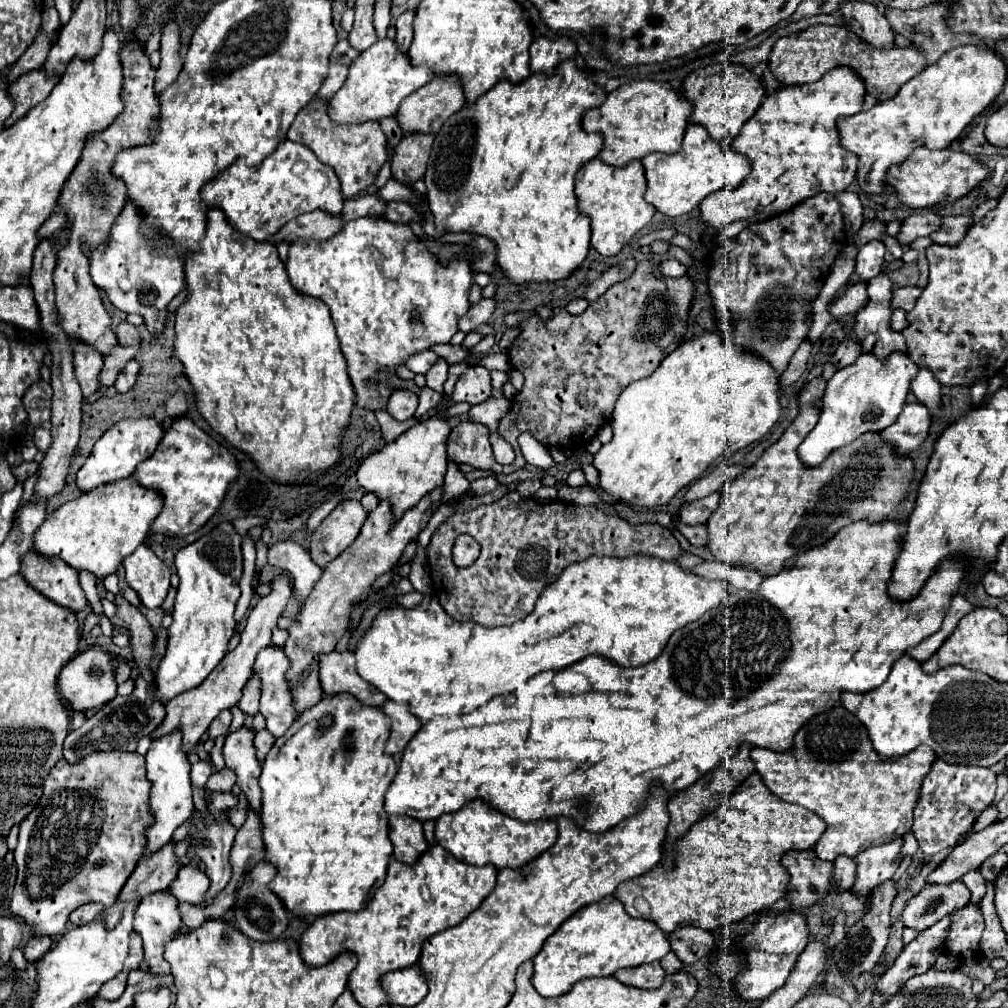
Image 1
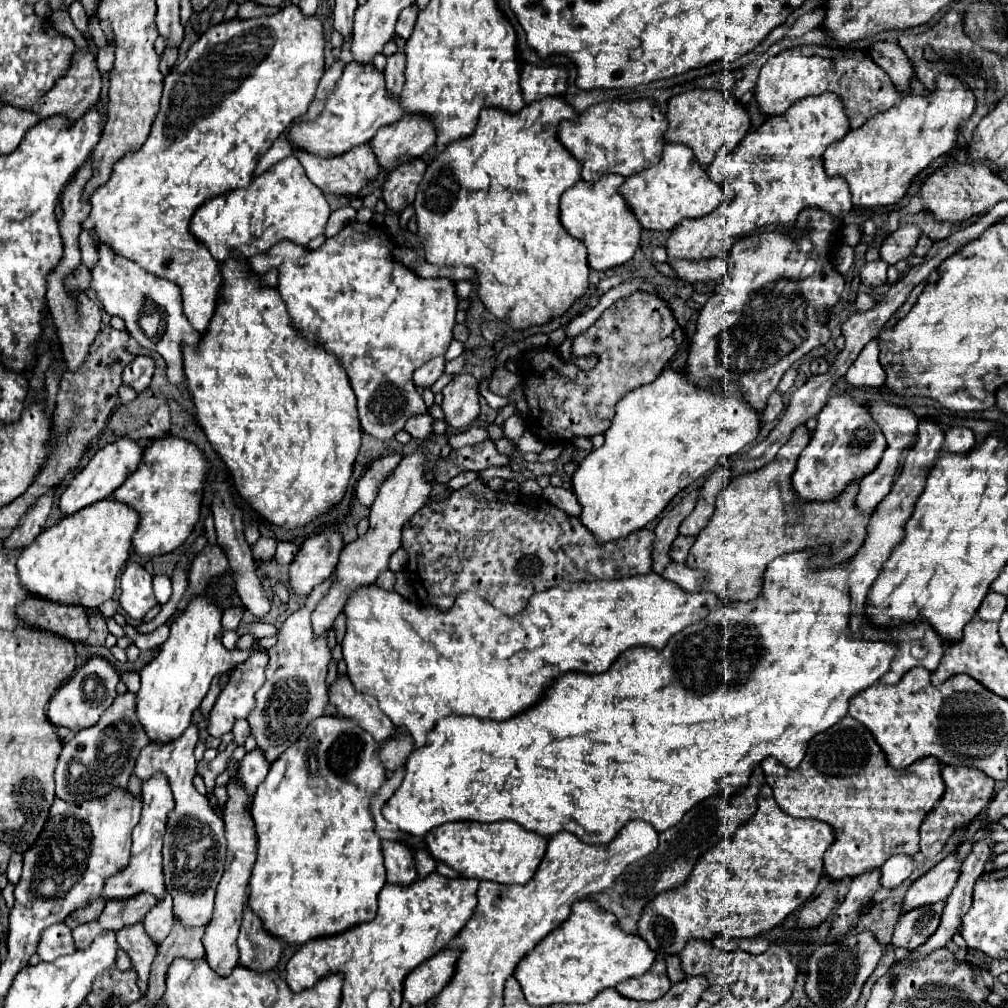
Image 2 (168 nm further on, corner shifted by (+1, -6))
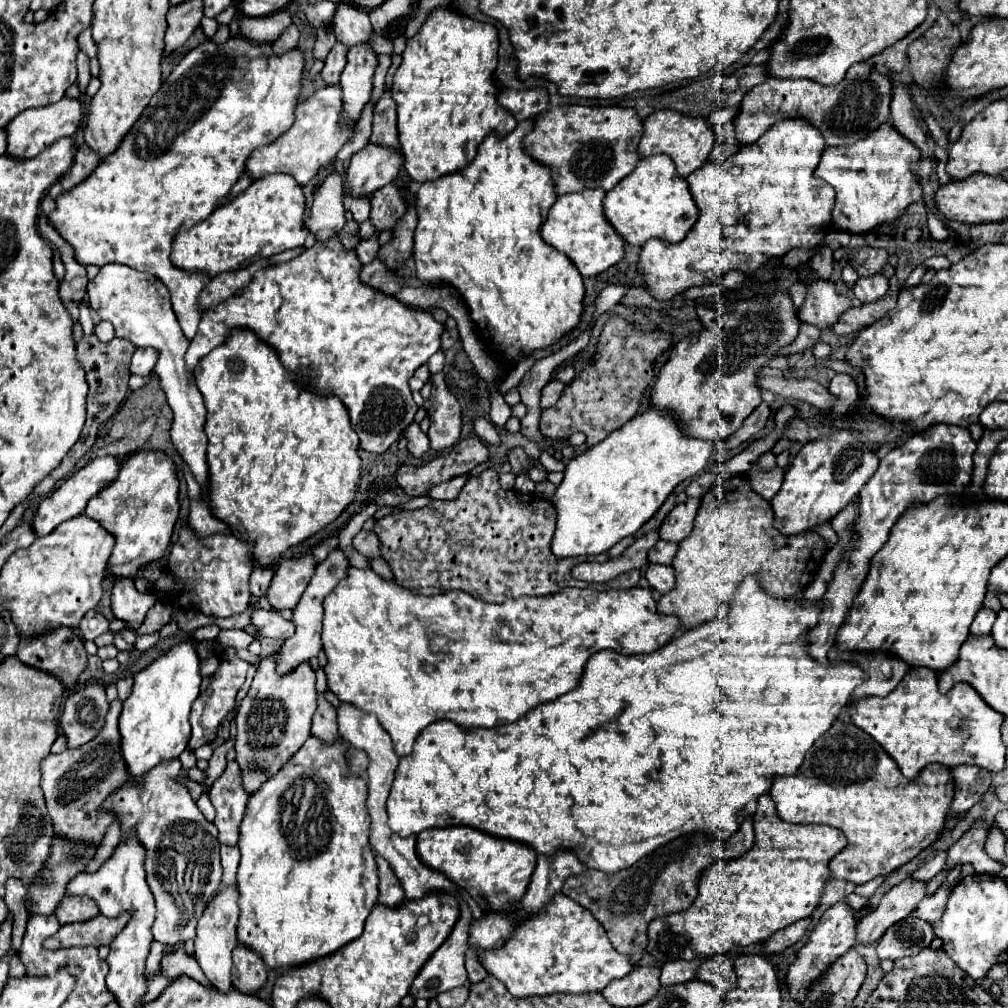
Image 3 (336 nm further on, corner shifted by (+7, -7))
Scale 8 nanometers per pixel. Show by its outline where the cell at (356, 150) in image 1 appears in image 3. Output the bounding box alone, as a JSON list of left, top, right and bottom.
[344,195,370,225]

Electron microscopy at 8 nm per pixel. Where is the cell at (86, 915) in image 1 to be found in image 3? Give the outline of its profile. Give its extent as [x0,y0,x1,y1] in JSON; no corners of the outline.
[56,897,100,925]

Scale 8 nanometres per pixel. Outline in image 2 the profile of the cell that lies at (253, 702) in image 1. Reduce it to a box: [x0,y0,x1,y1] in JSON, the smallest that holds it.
[232,718,250,744]

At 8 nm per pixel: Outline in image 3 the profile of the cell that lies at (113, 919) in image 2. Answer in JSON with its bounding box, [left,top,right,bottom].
[44,915,130,949]

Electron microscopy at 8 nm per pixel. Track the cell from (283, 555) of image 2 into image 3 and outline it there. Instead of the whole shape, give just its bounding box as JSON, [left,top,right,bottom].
[250,567,274,597]

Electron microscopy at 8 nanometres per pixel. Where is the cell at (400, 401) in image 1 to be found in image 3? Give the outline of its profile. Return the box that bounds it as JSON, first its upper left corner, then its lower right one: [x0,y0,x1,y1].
[406,423,430,457]

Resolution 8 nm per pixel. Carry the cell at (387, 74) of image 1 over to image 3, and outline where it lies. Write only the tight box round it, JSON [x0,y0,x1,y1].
[244,85,354,185]

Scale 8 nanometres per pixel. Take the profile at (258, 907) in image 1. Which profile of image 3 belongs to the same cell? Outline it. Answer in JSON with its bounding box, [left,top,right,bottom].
[232,945,268,995]

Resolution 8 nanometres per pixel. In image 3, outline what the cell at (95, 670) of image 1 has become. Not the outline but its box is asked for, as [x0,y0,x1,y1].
[60,683,108,747]

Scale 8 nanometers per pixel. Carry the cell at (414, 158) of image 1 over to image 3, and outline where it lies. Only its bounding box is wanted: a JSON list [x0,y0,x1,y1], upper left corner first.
[370,183,406,233]

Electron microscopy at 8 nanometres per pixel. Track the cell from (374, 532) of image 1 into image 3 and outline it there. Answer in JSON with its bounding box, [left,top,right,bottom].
[236,657,316,795]

